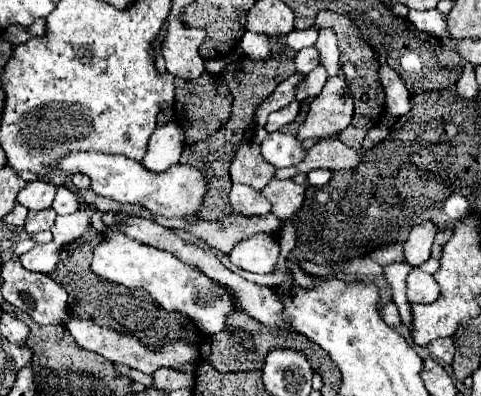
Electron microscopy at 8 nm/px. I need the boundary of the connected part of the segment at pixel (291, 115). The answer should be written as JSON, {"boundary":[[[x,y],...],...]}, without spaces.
{"boundary":[[[294,100],[294,102],[290,102],[286,108],[280,108],[280,110],[272,112],[272,114],[268,116],[266,130],[268,130],[268,132],[274,132],[274,130],[280,130],[282,126],[294,122],[294,118],[298,116],[298,108],[300,108],[300,104]]]}

